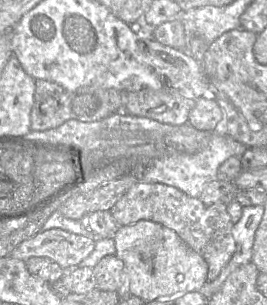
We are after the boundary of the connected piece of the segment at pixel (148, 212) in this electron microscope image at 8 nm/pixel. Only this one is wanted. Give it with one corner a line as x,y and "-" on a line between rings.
138,181
117,201
110,212
119,226
148,220
176,232
188,247
207,262
209,282
219,276
236,251
236,241
233,236
235,224
228,213
227,205
216,203
206,206
199,198
190,197
172,186

